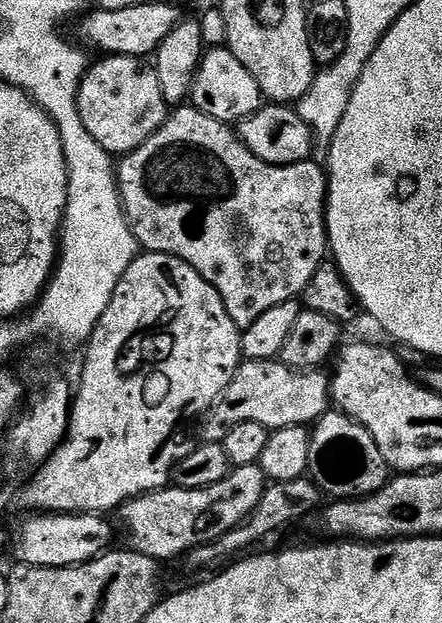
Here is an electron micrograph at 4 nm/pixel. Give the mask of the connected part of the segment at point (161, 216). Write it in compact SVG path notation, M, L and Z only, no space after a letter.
M176 107L169 112L167 119L158 127L158 131L152 135L140 147L132 153L125 153L119 158L116 169L116 183L120 187L120 202L124 208L124 214L128 220L128 226L134 236L136 244L141 250L150 253L165 253L182 259L222 299L230 319L234 319L236 328L243 331L254 323L254 319L270 311L270 307L278 307L278 303L286 303L299 298L303 294L306 283L312 281L312 276L320 270L329 256L328 227L326 224L326 198L328 195L328 181L323 168L315 165L315 160L299 161L293 165L271 165L262 159L258 159L249 149L240 142L240 134L231 124L214 119L202 111L191 107Z

